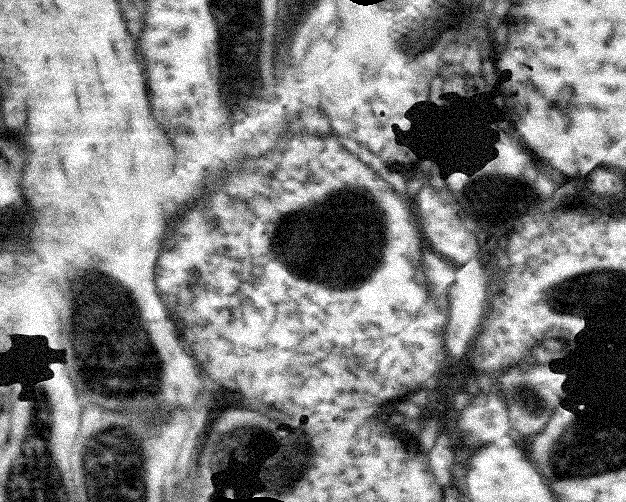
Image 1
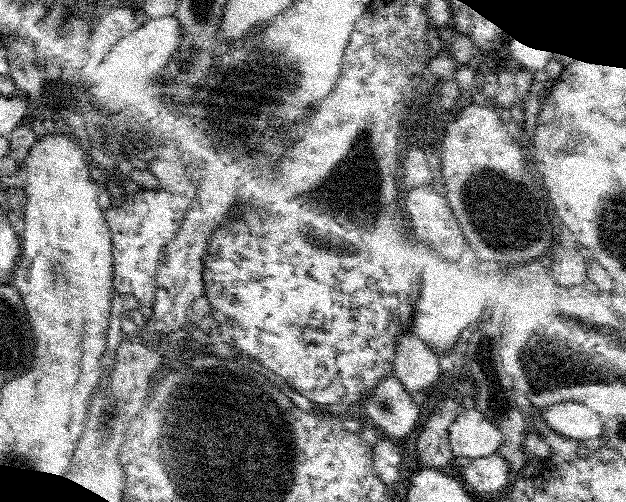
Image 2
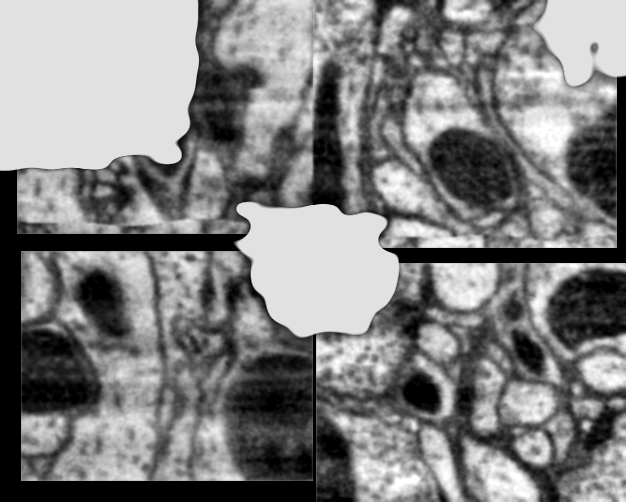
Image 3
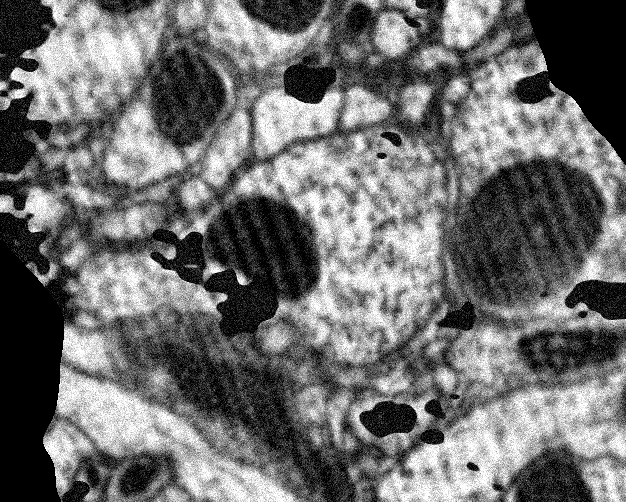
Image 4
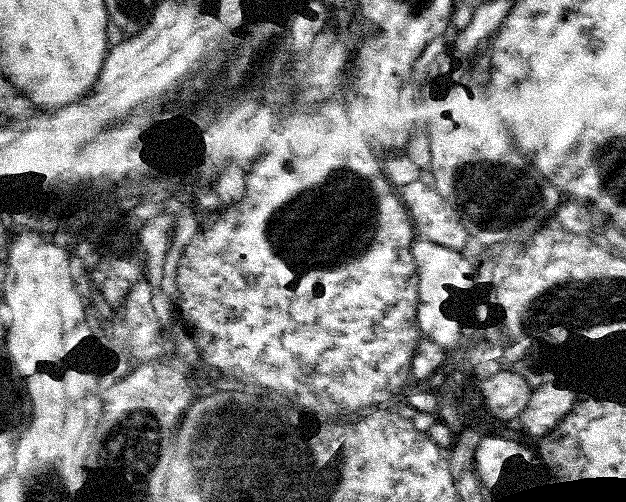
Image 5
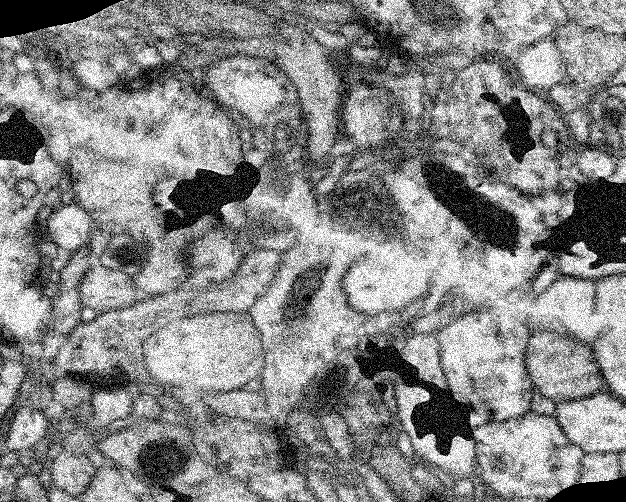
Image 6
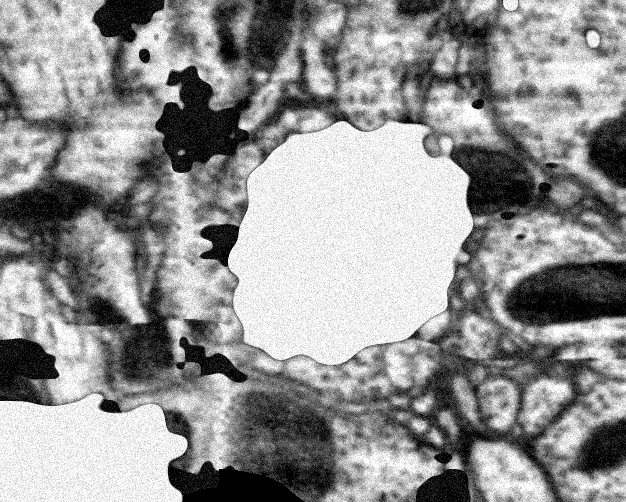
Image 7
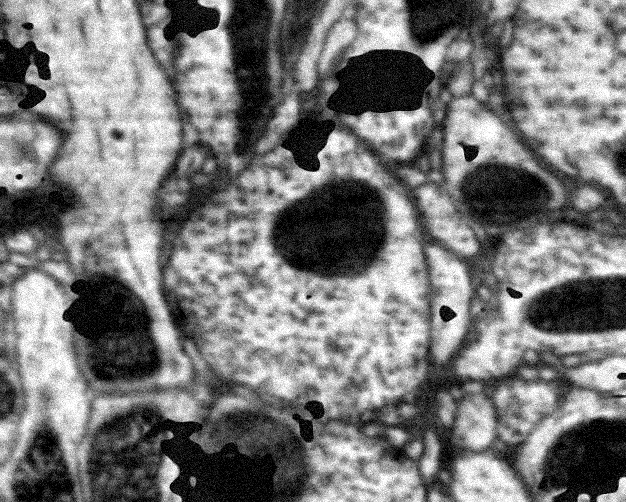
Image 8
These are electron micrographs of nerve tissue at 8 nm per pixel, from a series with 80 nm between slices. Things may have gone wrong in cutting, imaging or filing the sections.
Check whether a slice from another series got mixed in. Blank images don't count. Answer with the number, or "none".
6

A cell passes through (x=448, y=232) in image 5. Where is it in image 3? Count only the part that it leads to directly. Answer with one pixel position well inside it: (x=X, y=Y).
(x=407, y=194)

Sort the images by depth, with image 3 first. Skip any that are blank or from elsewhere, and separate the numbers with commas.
3, 2, 4, 5, 7, 8, 1

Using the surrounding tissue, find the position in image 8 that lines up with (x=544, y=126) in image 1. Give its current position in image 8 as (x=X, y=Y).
(x=547, y=123)

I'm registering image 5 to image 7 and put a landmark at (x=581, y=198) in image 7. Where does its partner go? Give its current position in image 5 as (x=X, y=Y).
(x=594, y=216)

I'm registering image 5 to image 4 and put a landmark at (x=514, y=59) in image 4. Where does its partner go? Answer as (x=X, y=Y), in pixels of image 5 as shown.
(x=449, y=495)

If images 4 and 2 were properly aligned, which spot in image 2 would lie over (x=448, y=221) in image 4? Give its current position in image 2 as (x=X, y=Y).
(x=276, y=386)

